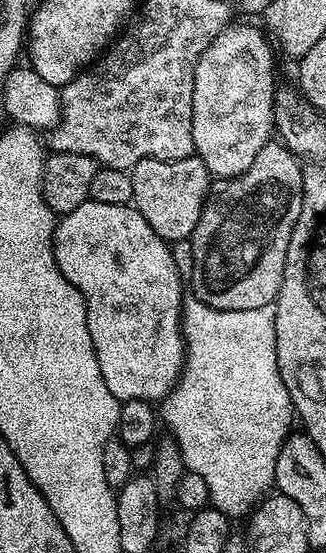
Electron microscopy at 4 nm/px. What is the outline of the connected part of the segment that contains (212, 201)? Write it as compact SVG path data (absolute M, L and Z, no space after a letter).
M269 142L264 145L255 161L244 173L230 179L215 179L212 187L206 194L206 204L200 214L200 222L196 222L196 230L191 234L189 242L194 255L194 270L188 277L188 284L192 287L192 295L200 302L212 306L216 310L256 310L265 304L274 304L278 299L278 291L284 278L284 262L288 254L288 242L292 238L292 230L298 221L298 215L302 209L302 170L303 165L299 157L295 156L285 144L281 142Z

